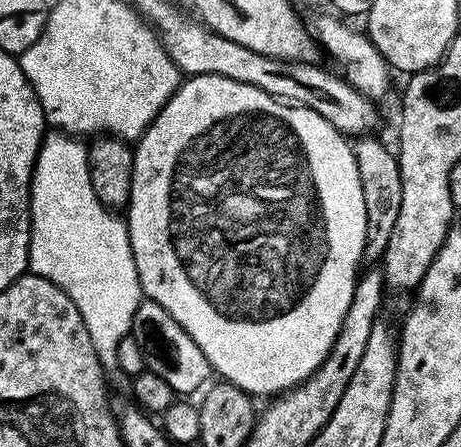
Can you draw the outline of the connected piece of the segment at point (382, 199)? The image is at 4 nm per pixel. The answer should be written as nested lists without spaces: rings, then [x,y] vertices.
[[[369,133],[364,137],[358,138],[356,142],[352,144],[353,149],[353,164],[357,166],[357,183],[363,185],[363,205],[367,205],[367,237],[365,238],[365,259],[369,261],[377,261],[382,258],[387,249],[387,241],[391,241],[391,229],[395,229],[395,220],[399,217],[399,205],[403,202],[403,181],[401,180],[401,174],[399,173],[399,165],[397,164],[397,156],[381,139],[376,139],[376,134]]]

